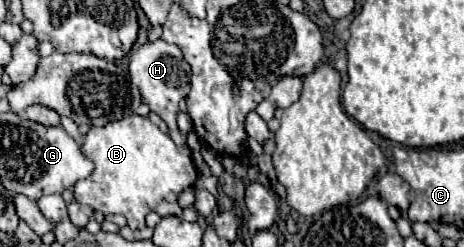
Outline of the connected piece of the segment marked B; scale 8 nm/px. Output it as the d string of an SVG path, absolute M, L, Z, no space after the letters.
M131 114L127 118L109 122L107 126L91 126L83 144L81 144L85 156L89 160L93 160L95 164L95 172L85 178L79 180L75 184L75 200L81 204L91 206L93 210L103 212L105 216L109 214L121 214L127 218L127 224L131 230L137 228L145 228L145 216L147 212L155 210L155 206L161 200L167 202L177 202L177 196L195 184L197 180L197 172L195 172L195 164L191 158L191 150L187 146L177 146L169 134L161 132L159 126L155 126L153 122L149 122L149 118L143 118L139 114Z

